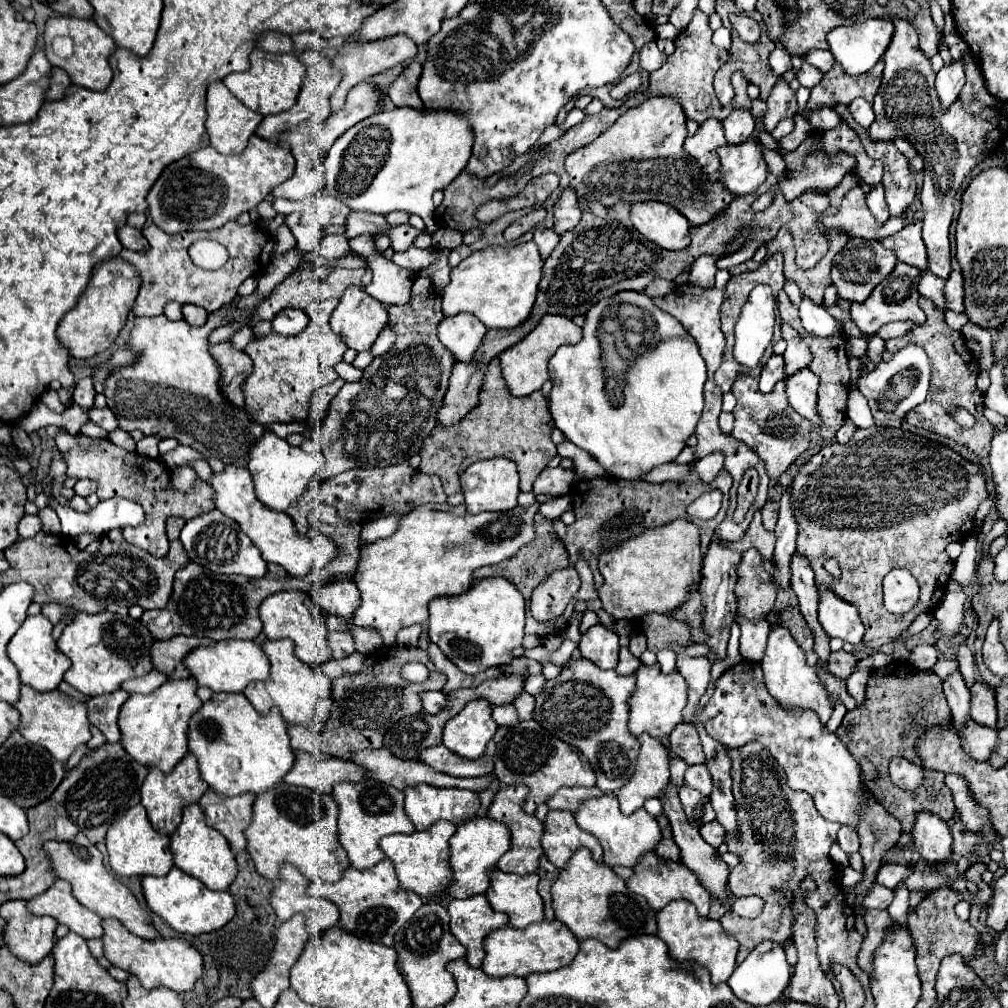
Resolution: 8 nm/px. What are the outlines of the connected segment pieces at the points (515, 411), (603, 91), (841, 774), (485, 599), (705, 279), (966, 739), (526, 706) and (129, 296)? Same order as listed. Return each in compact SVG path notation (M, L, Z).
M498 357L488 363L484 373L482 391L478 395L478 405L456 425L448 429L434 429L434 433L424 441L420 451L422 473L434 473L444 483L444 493L460 493L460 475L474 461L506 457L518 465L520 473L520 491L532 491L532 483L548 461L556 455L556 445L550 439L554 421L548 411L546 397L540 391L534 391L526 397L514 397L506 389L506 383L500 373Z
M604 85L604 87L598 87L598 89L588 89L586 95L600 99L604 103L604 107L612 107L614 105L614 101L610 97L610 85Z
M676 657L676 667L688 683L688 703L682 717L688 725L702 725L704 731L720 741L726 749L738 749L750 741L762 743L778 761L788 777L788 787L812 795L816 809L828 821L858 827L858 805L864 799L860 793L860 767L846 745L830 733L818 715L810 709L784 709L764 687L762 669L758 663L740 661L726 669L714 687L710 701L700 707L700 697L710 683L708 657Z
M502 577L476 581L468 591L452 597L434 597L428 605L428 633L444 655L468 675L512 661L510 651L522 645L526 601L520 591Z
M702 255L702 257L698 257L692 263L694 267L692 267L692 273L688 277L688 283L698 285L698 287L704 287L704 289L712 287L714 285L714 275L718 271L718 267L716 267L716 261L718 259L720 257L714 257L714 255Z
M972 719L964 723L964 729L958 733L958 737L966 755L976 761L988 761L990 753L996 747L996 731L990 727L982 727Z
M520 693L514 701L512 701L512 705L516 707L516 713L518 713L518 717L524 721L524 719L532 719L532 711L534 711L534 697L532 695L528 695L528 693Z
M138 275L134 277L114 277L108 287L94 287L88 285L86 291L80 295L74 309L70 309L56 329L58 341L68 349L68 353L76 359L90 359L102 351L106 351L118 337L120 329L124 327L128 313L134 305L138 295Z

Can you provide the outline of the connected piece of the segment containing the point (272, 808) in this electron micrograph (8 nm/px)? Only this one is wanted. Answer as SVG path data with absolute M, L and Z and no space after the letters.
M278 783L274 789L260 793L252 807L252 821L246 827L246 851L250 853L256 871L266 879L276 881L280 863L292 863L310 881L338 881L350 861L338 843L336 809L338 805L330 795L306 787Z

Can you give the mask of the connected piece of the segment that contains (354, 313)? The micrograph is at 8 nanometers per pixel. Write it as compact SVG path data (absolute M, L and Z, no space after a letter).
M348 287L338 303L338 307L334 309L332 317L330 317L330 327L336 335L340 335L340 339L354 351L368 351L376 337L380 335L380 331L384 329L384 325L388 323L388 311L386 305L380 303L378 299L370 297L364 287Z

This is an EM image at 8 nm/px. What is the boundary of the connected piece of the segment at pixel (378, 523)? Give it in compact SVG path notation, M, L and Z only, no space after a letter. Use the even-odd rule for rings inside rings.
M388 515L386 519L376 519L376 521L366 521L362 527L362 543L374 543L376 539L382 537L390 537L392 531L398 525L398 519L402 519L400 515Z

